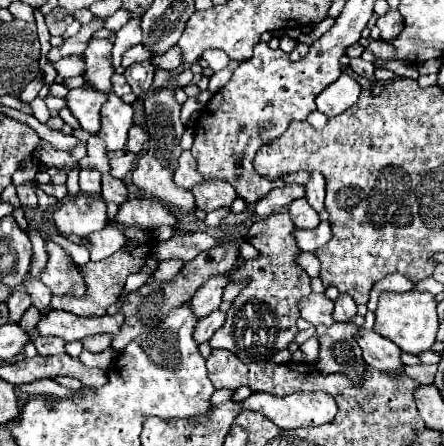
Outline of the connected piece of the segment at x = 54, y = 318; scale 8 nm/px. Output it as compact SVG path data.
M48 308L48 312L40 316L36 330L40 332L40 336L60 336L66 342L72 342L72 340L82 340L92 334L104 334L104 332L116 334L122 322L124 322L122 308L118 308L114 316L106 314L100 318L84 318L66 310Z

